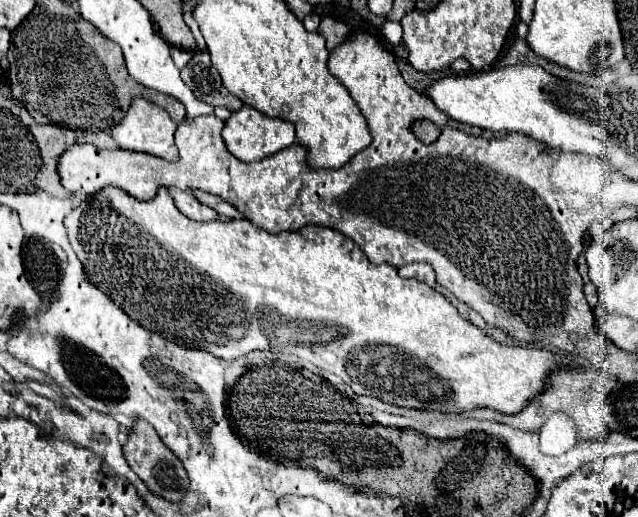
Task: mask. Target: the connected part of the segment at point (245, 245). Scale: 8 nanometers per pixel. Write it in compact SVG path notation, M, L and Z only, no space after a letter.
M106 186L98 190L88 202L84 202L80 208L76 208L70 216L66 216L64 226L68 230L68 240L82 264L84 276L90 284L100 288L106 296L114 300L122 300L128 304L118 304L126 316L134 318L138 324L146 326L146 320L142 318L158 318L158 322L152 324L152 328L146 328L148 332L156 330L154 334L204 334L204 340L214 340L214 344L254 344L254 328L268 328L268 344L276 344L278 350L298 350L298 358L312 362L314 366L328 370L336 376L340 376L344 382L352 386L356 394L368 394L380 400L392 400L396 406L406 406L406 408L422 408L422 410L438 410L438 412L464 412L472 410L476 406L488 406L494 410L500 410L504 414L516 414L522 410L526 400L530 400L534 394L538 394L544 388L544 378L550 370L562 366L562 364L572 364L568 358L560 354L552 354L548 350L540 348L518 348L518 346L502 346L494 342L492 338L484 336L476 326L472 326L468 320L464 320L458 310L434 288L430 288L426 282L418 280L406 280L398 276L398 268L390 264L372 264L366 254L360 250L360 246L344 236L338 230L324 228L324 226L306 226L302 230L294 232L282 232L282 234L270 234L258 226L254 226L250 220L230 220L230 222L196 222L184 216L178 208L170 192L160 186L156 192L156 198L148 202L140 202L126 194L122 188Z

